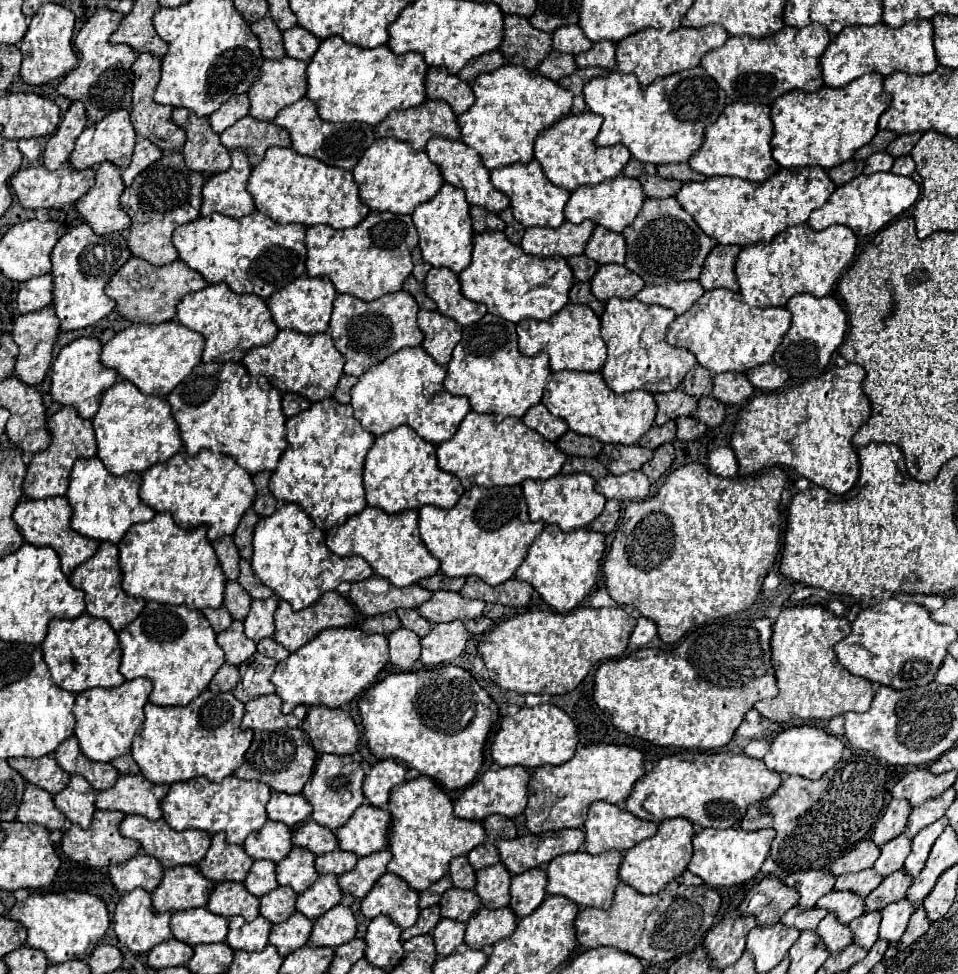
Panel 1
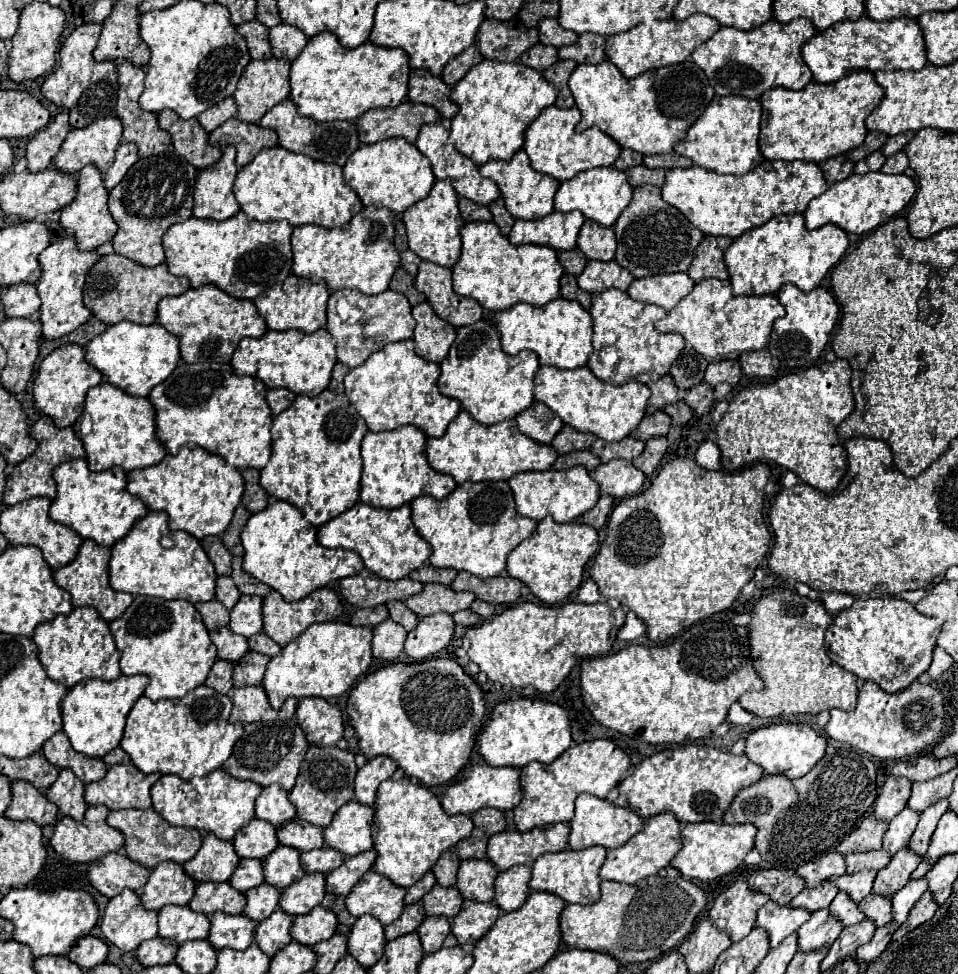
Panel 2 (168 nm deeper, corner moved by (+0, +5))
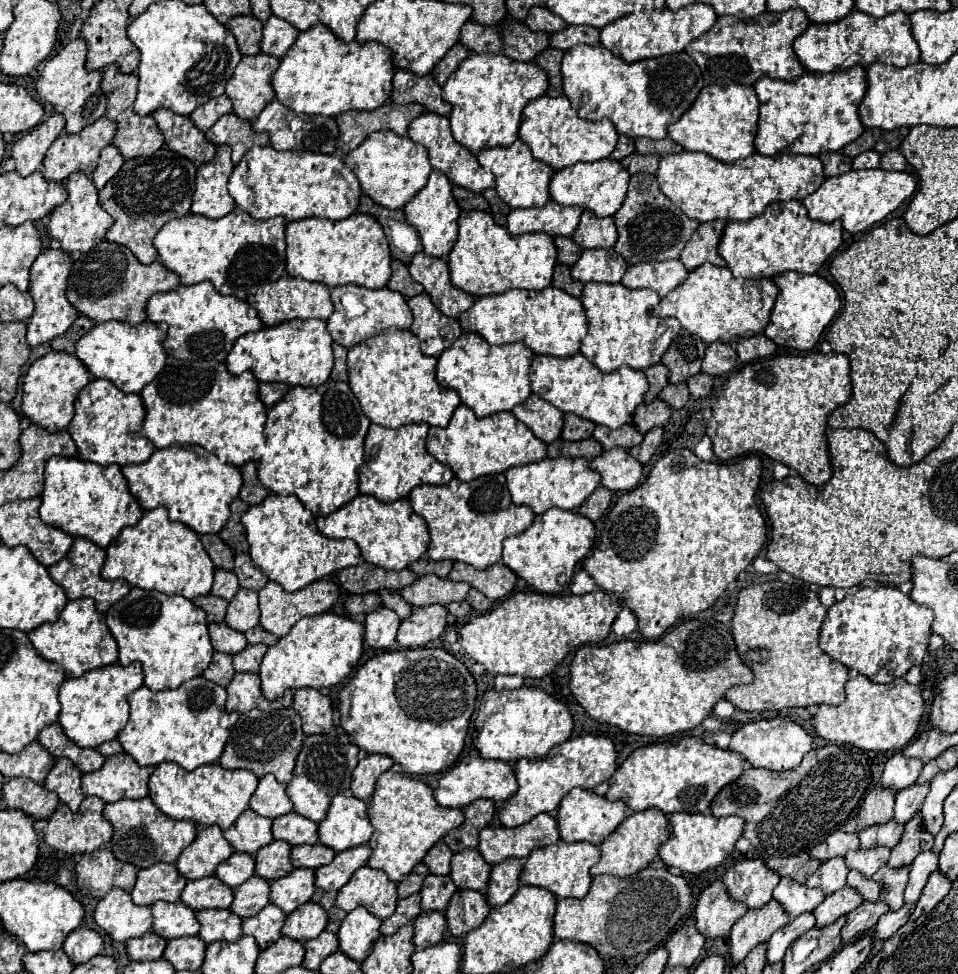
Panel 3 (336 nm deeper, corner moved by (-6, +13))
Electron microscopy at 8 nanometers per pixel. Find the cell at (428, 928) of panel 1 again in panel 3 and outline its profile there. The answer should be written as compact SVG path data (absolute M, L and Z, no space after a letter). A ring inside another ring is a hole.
M414 894L410 898L404 898L404 900L398 902L396 912L382 922L380 932L382 934L394 934L404 924L412 924L418 918L420 912L422 912L422 908L420 908L420 894Z

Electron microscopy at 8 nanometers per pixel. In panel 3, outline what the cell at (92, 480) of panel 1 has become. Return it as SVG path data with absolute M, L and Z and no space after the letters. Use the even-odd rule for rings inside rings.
M52 456L48 460L46 486L40 506L40 518L46 524L56 524L72 536L84 536L100 548L108 548L122 528L138 524L142 514L144 510L140 508L138 498L130 494L128 482L118 464L100 468L98 464L86 462L82 458Z

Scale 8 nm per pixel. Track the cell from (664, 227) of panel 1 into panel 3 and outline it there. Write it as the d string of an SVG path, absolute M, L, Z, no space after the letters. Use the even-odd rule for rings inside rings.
M638 172L630 178L628 196L622 202L620 212L614 214L614 224L618 228L618 242L614 250L628 262L660 262L680 258L682 248L688 244L692 232L698 228L698 222L688 218L676 204L672 204L662 190L658 188L656 176Z

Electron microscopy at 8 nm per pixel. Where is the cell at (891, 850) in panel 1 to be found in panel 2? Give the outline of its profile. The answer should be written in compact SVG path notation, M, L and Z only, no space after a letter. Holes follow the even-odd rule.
M904 808L900 814L896 814L892 820L890 820L890 828L886 830L884 834L884 840L882 840L882 846L888 848L890 854L896 854L900 848L908 846L908 840L912 836L912 832L916 830L916 824L918 824L918 812L912 810L912 808Z

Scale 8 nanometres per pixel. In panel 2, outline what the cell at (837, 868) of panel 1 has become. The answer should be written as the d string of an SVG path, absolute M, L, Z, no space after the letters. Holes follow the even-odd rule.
M866 816L860 826L838 844L838 852L846 856L848 852L864 852L872 848L880 848L882 836L888 830L886 820L878 820L874 816Z

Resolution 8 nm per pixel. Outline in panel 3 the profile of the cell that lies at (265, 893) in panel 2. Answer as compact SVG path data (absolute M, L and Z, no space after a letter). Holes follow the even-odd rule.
M260 876L248 878L244 884L234 888L234 904L230 910L240 918L256 916L264 906L270 904L270 882Z

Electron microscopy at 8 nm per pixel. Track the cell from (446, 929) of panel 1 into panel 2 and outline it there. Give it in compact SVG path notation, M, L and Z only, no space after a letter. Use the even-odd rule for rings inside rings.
M440 916L424 918L420 928L418 928L418 936L420 936L422 948L426 954L440 950L442 942L446 940L448 934L450 934L450 922L446 918L440 918Z

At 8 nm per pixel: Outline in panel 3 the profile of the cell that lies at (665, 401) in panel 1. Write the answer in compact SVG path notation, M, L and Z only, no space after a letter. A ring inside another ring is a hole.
M654 364L650 368L644 370L646 378L648 378L648 392L644 394L644 402L650 402L650 400L656 400L656 396L660 394L660 390L668 384L668 376L670 376L670 370L664 366L664 364Z

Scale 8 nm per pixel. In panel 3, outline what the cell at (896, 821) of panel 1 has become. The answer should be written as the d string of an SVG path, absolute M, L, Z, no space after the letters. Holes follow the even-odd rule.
M896 752L884 766L882 774L882 786L892 790L902 790L906 786L912 786L918 780L918 774L922 770L922 762L916 758L904 758L902 752Z

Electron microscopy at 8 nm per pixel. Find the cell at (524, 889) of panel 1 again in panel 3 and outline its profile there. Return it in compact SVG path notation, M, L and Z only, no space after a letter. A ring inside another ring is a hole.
M508 858L492 866L490 884L486 892L486 898L488 902L492 902L492 906L502 906L516 894L516 890L520 888L520 872L522 862L516 858Z

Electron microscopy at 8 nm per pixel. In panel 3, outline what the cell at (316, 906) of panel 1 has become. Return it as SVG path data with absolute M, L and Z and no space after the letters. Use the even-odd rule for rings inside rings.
M296 868L288 876L274 880L270 890L272 890L270 902L276 904L278 908L282 908L286 914L290 914L312 898L312 894L316 890L314 870Z

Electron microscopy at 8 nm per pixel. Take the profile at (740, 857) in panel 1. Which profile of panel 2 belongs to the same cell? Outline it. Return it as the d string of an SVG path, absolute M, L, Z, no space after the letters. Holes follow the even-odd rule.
M722 822L684 824L680 828L682 848L672 858L670 866L676 868L682 874L682 878L688 878L688 880L694 880L694 878L716 880L724 874L730 874L744 862L744 856L754 848L754 836L756 836L756 828L752 824L736 824L736 826L728 826Z

